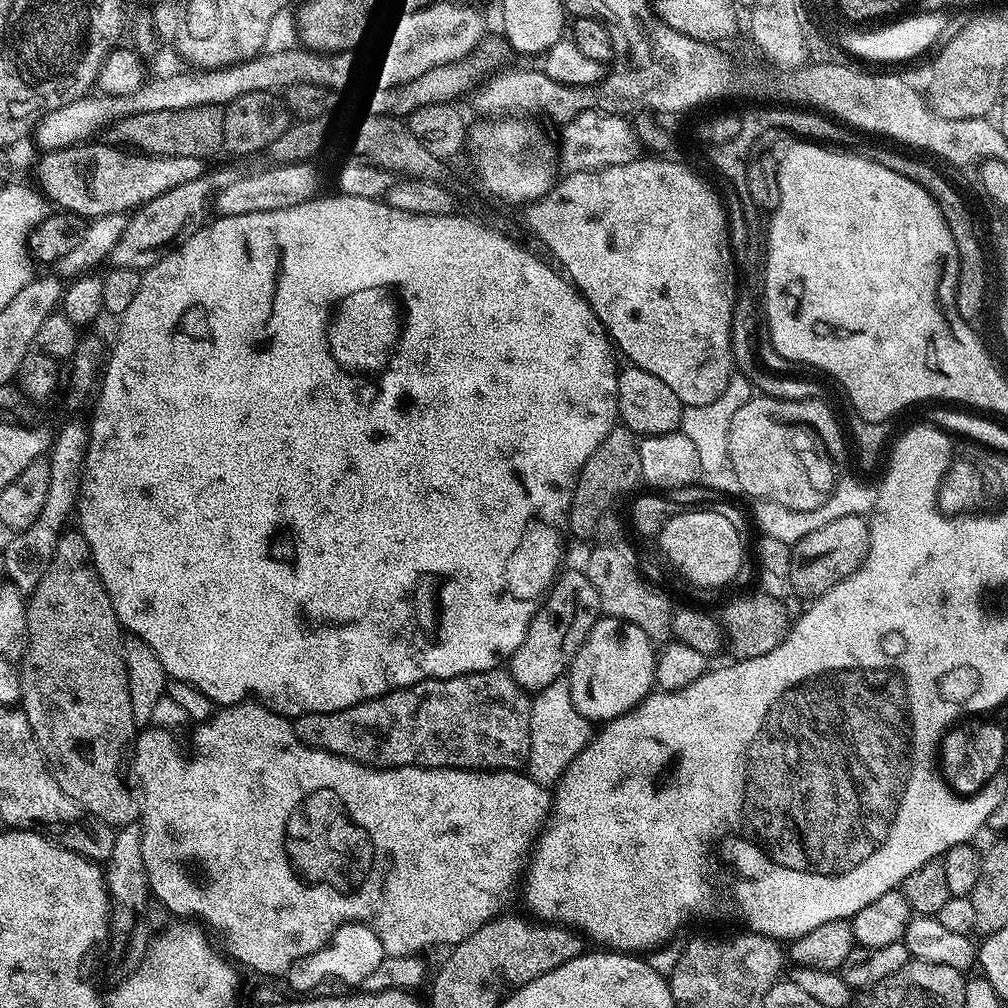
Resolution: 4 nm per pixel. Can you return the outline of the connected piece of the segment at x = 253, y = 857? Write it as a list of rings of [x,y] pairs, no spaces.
[[[245,702],[242,704],[229,704],[221,707],[206,723],[199,725],[196,732],[196,752],[204,760],[183,760],[180,757],[180,744],[164,728],[148,726],[137,735],[134,741],[134,751],[131,753],[130,760],[136,763],[136,776],[140,779],[139,791],[142,793],[142,827],[144,837],[142,838],[142,858],[146,862],[146,874],[148,875],[148,886],[151,895],[155,899],[162,901],[168,907],[169,913],[176,916],[193,916],[196,920],[201,920],[208,928],[213,928],[220,935],[220,940],[224,943],[223,951],[229,961],[235,962],[241,969],[249,968],[252,972],[261,972],[261,977],[276,978],[284,974],[287,968],[296,958],[302,958],[311,952],[317,951],[331,939],[335,930],[348,921],[360,921],[369,924],[375,929],[378,938],[384,947],[385,957],[389,956],[415,956],[424,954],[427,948],[436,948],[439,944],[451,946],[470,938],[474,930],[478,930],[486,922],[495,920],[497,916],[505,911],[504,908],[512,900],[512,895],[516,892],[516,879],[520,876],[520,871],[524,868],[524,863],[529,863],[530,857],[534,852],[534,845],[540,839],[551,815],[553,793],[549,789],[542,787],[538,782],[534,782],[528,775],[520,770],[469,770],[467,768],[369,768],[367,764],[359,764],[353,760],[347,760],[344,756],[335,756],[332,752],[324,748],[311,748],[306,746],[294,734],[292,720],[287,716],[281,716],[279,712],[273,712],[271,708],[264,707],[259,702]]]

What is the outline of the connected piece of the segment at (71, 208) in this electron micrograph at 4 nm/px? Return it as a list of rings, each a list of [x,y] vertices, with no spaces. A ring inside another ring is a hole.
[[[81,142],[43,153],[44,157],[36,164],[36,184],[40,187],[36,188],[49,205],[57,204],[76,216],[87,218],[119,212],[128,214],[146,202],[174,190],[174,186],[192,182],[206,170],[205,161],[198,158],[129,154],[108,142],[92,143]]]

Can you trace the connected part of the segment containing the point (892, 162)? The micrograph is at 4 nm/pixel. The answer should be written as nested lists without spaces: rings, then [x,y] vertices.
[[[876,146],[876,159],[878,166],[884,166],[886,170],[894,170],[894,174],[902,174],[910,178],[918,186],[922,186],[934,198],[934,202],[942,210],[942,218],[946,218],[946,226],[950,230],[950,238],[954,238],[955,252],[960,259],[960,269],[956,279],[956,299],[954,301],[954,312],[961,320],[975,321],[975,316],[984,308],[984,252],[980,249],[980,240],[976,237],[976,224],[968,213],[962,197],[956,193],[956,188],[936,168],[915,160],[912,154],[906,154],[903,160],[900,157],[904,154],[900,150],[887,152],[884,146]]]

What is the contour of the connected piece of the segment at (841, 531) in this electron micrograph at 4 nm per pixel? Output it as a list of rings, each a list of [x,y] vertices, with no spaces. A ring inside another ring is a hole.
[[[863,516],[838,518],[822,526],[822,530],[814,530],[814,534],[799,540],[791,549],[787,583],[792,583],[793,590],[807,598],[818,597],[838,586],[838,582],[854,574],[854,570],[858,570],[860,563],[868,557],[868,525],[869,521]]]

